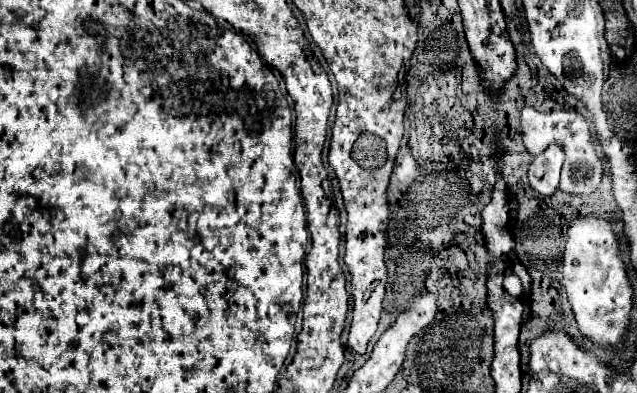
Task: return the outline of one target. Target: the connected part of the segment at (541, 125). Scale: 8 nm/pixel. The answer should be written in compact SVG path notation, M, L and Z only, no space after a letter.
M524 107L520 114L520 122L523 143L531 155L533 155L533 139L545 139L545 145L541 145L541 149L553 143L553 111L539 113L533 107Z

